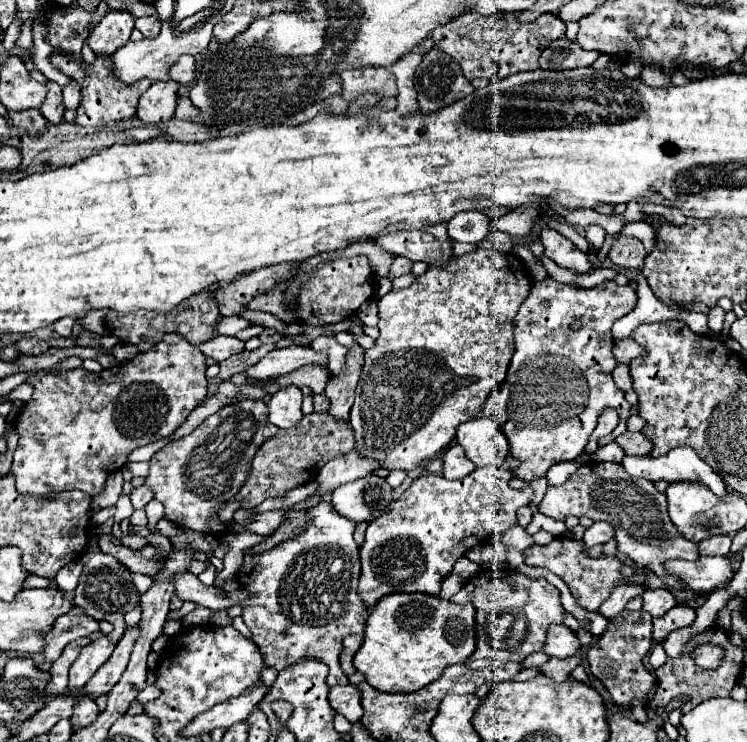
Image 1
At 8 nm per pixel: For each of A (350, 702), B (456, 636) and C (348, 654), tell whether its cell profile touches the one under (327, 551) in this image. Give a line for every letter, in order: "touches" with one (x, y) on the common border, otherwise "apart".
A: touches (339, 684)
B: touches (365, 623)
C: touches (341, 651)

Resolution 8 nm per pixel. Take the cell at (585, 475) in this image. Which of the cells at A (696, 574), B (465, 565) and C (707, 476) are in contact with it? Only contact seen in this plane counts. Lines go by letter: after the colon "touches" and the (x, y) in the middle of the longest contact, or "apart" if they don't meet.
A: touches (674, 575)
B: apart
C: touches (635, 476)

